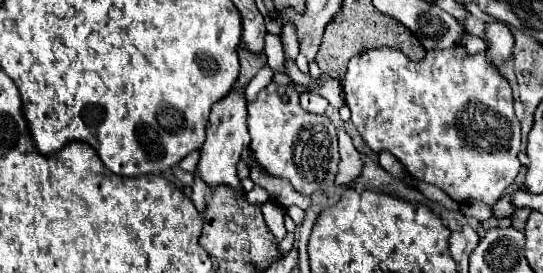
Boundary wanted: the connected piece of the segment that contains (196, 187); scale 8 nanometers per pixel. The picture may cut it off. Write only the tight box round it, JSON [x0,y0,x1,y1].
[192,174,210,212]

